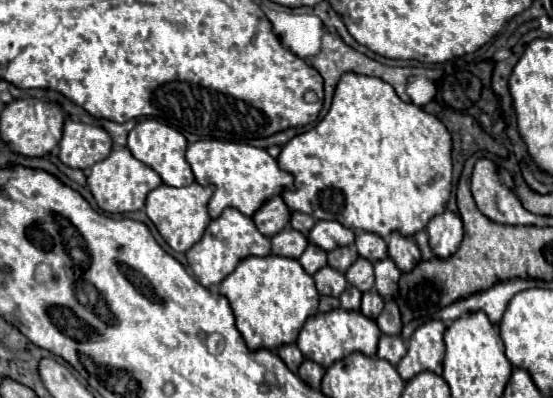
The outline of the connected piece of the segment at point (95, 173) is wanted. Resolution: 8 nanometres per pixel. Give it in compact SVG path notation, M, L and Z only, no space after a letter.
M127 148L113 150L105 160L91 166L91 170L87 174L87 188L91 190L97 206L109 214L141 210L145 206L147 194L161 184L163 184L163 180L159 178L159 174L155 170L151 170L149 166L145 166L143 162L139 162L137 158L133 158Z

